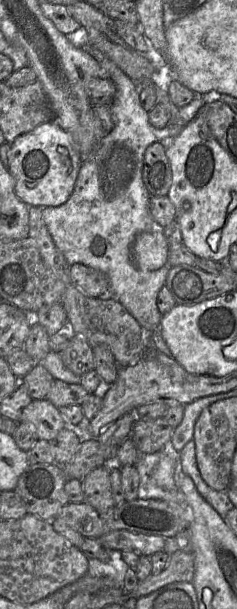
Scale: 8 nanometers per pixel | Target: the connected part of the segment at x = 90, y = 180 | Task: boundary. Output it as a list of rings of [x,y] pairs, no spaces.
[[[94,49],[90,51],[116,86],[110,105],[114,127],[82,162],[70,198],[60,206],[43,207],[42,216],[56,247],[69,265],[80,263],[103,272],[109,281],[111,299],[121,303],[143,329],[152,331],[151,345],[154,348],[171,356],[159,332],[162,314],[157,308],[157,295],[165,286],[172,266],[167,262],[158,270],[140,271],[133,266],[131,259],[131,246],[139,233],[163,230],[150,213],[151,196],[142,179],[144,154],[153,143],[172,141],[182,127],[195,118],[202,106],[219,99],[212,95],[196,95],[188,105],[179,108],[176,121],[157,129],[150,124],[148,112],[140,104],[139,86],[113,61]]]

